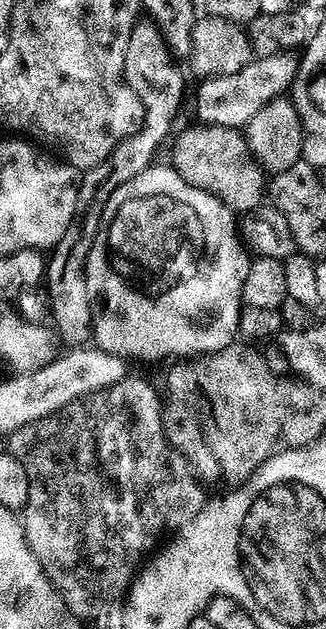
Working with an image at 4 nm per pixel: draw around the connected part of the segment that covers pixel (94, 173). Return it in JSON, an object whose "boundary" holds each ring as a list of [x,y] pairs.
{"boundary":[[[145,16],[134,24],[127,40],[127,56],[123,56],[123,72],[131,92],[135,92],[135,96],[139,96],[145,106],[145,123],[139,133],[120,142],[111,152],[111,156],[107,156],[107,160],[95,164],[95,168],[80,175],[75,216],[71,216],[67,232],[63,232],[47,258],[44,281],[49,293],[51,326],[56,337],[66,342],[66,347],[84,347],[93,336],[94,295],[87,292],[85,265],[101,227],[103,208],[107,200],[111,200],[111,192],[115,192],[115,188],[127,184],[127,180],[143,172],[154,161],[153,153],[168,136],[169,129],[177,118],[177,109],[180,108],[181,97],[185,94],[185,78],[181,75],[176,60],[178,61],[174,51],[170,50],[162,30],[153,18]]]}

